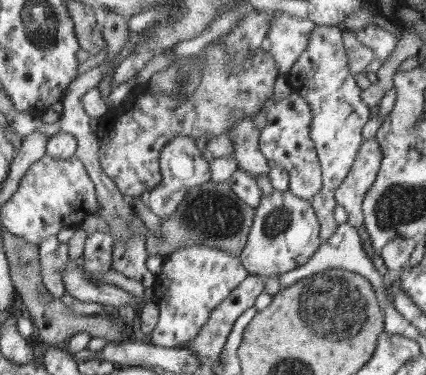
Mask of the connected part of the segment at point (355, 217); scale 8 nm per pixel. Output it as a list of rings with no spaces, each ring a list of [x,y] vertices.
[[[376,137],[366,139],[357,153],[348,175],[335,191],[335,200],[348,213],[347,222],[358,229],[363,224],[363,197],[374,183],[383,153]]]

